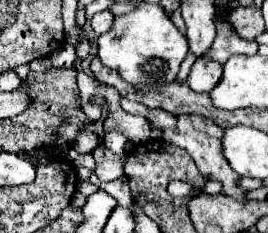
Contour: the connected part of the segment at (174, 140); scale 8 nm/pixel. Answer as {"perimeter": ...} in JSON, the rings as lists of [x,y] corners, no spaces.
{"perimeter":[[[181,114],[181,116],[177,116],[177,124],[175,124],[173,128],[165,128],[165,130],[163,130],[161,140],[163,140],[165,144],[173,144],[173,146],[185,148],[185,150],[191,154],[197,170],[199,170],[207,180],[219,180],[219,182],[223,184],[223,192],[225,192],[227,196],[231,196],[231,198],[235,198],[235,200],[239,200],[239,202],[247,202],[247,200],[243,198],[245,190],[237,186],[237,178],[239,178],[239,176],[229,168],[227,160],[223,158],[223,152],[221,152],[221,132],[223,132],[223,128],[219,128],[219,126],[217,126],[213,120],[209,120],[209,118],[203,118],[203,116],[199,116],[199,114]]]}

